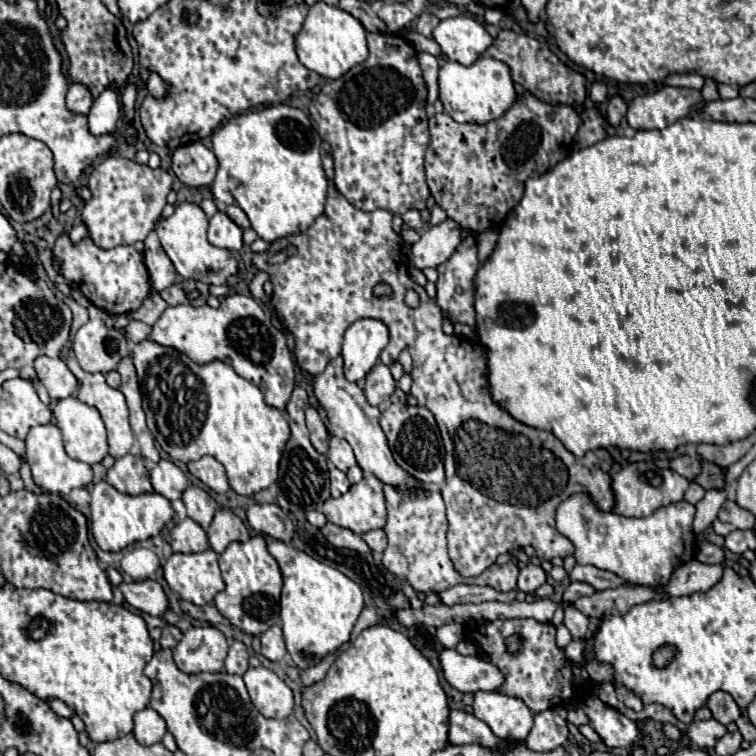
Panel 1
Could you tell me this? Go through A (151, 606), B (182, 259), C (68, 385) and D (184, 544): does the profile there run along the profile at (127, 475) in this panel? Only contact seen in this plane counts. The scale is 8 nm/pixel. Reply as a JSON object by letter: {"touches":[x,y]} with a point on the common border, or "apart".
{"A":"apart","B":"apart","C":"apart","D":"apart"}

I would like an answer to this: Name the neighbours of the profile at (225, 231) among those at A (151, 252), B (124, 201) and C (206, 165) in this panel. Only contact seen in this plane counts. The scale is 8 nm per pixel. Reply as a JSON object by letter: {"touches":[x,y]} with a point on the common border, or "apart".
{"A":"apart","B":"apart","C":"apart"}

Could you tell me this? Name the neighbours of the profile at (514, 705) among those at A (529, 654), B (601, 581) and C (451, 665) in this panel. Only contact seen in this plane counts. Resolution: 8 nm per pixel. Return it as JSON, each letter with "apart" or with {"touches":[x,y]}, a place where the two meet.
{"A":{"touches":[518,697]},"B":"apart","C":{"touches":[483,690]}}

